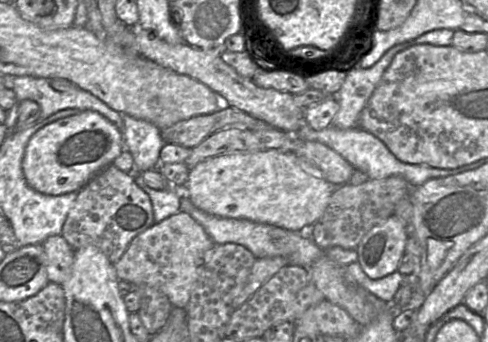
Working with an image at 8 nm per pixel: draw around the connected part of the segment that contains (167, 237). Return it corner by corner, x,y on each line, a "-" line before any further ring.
178,212
138,234
113,267
119,280
127,281
133,287
137,285
154,287
168,297
173,307
185,308
205,255
214,245
215,243
198,222
187,213

